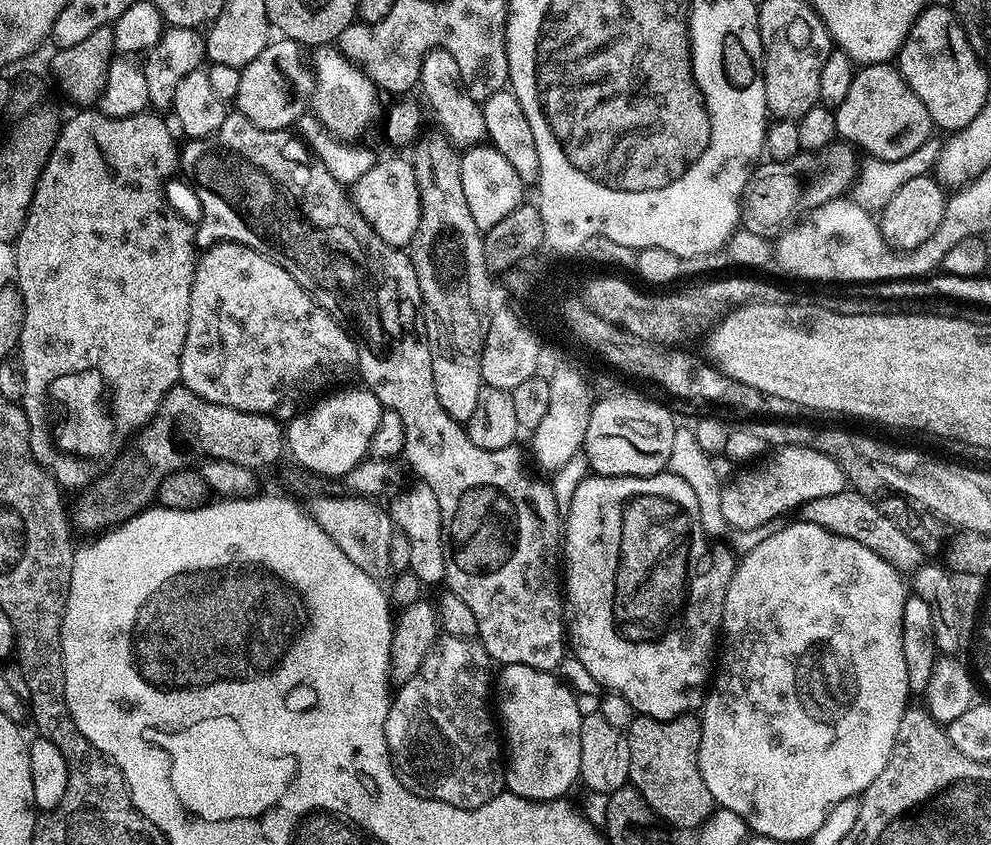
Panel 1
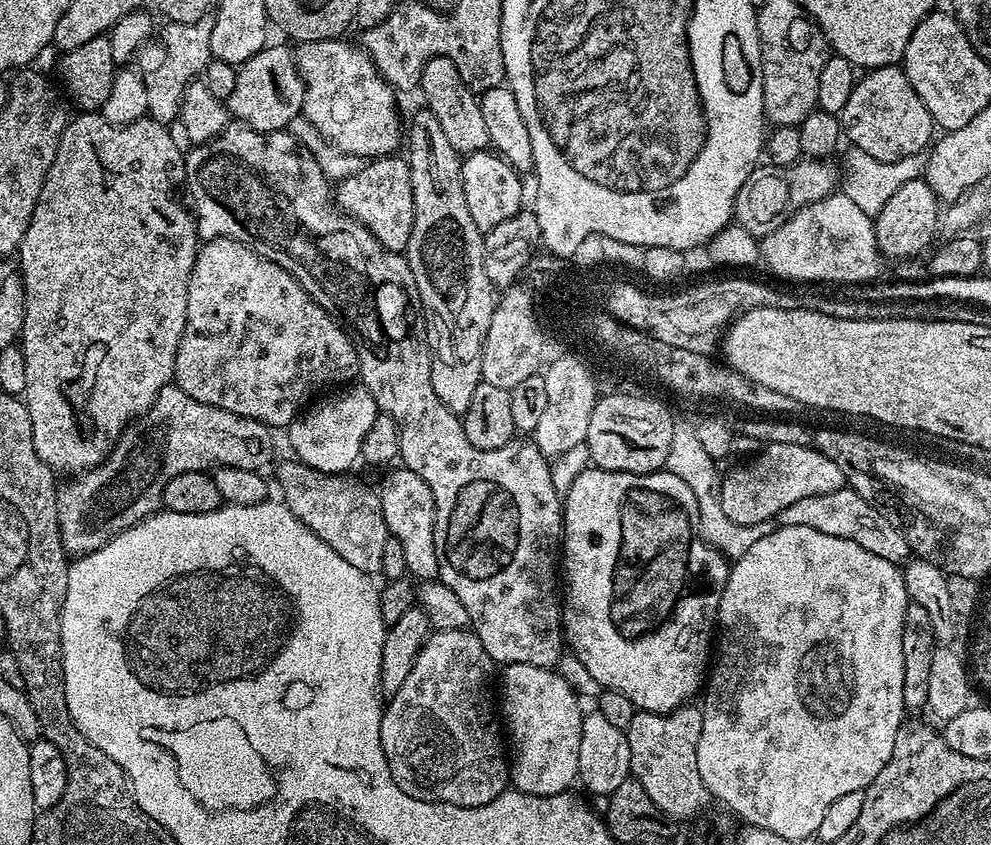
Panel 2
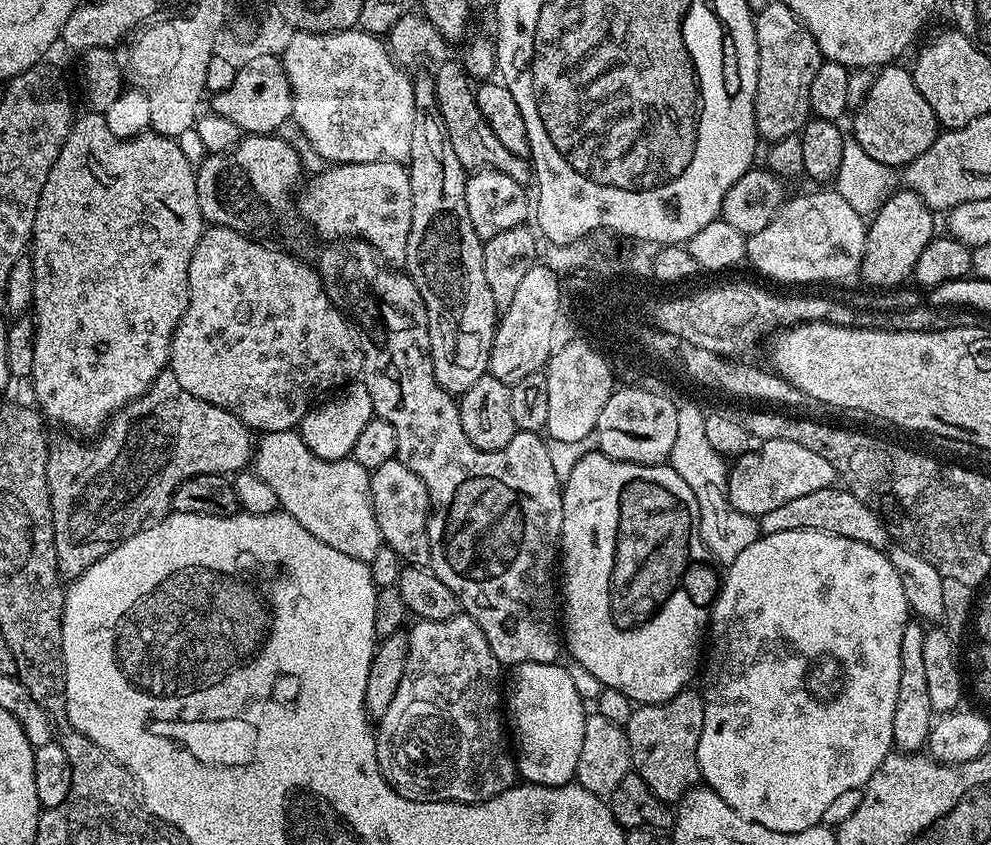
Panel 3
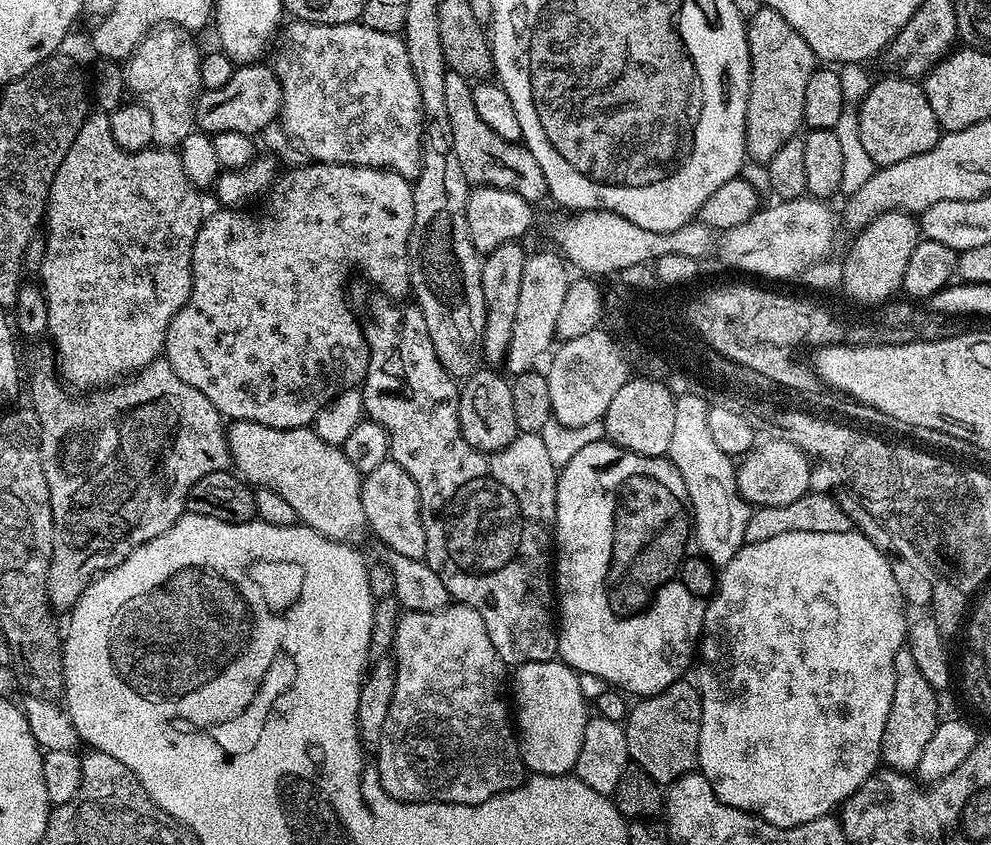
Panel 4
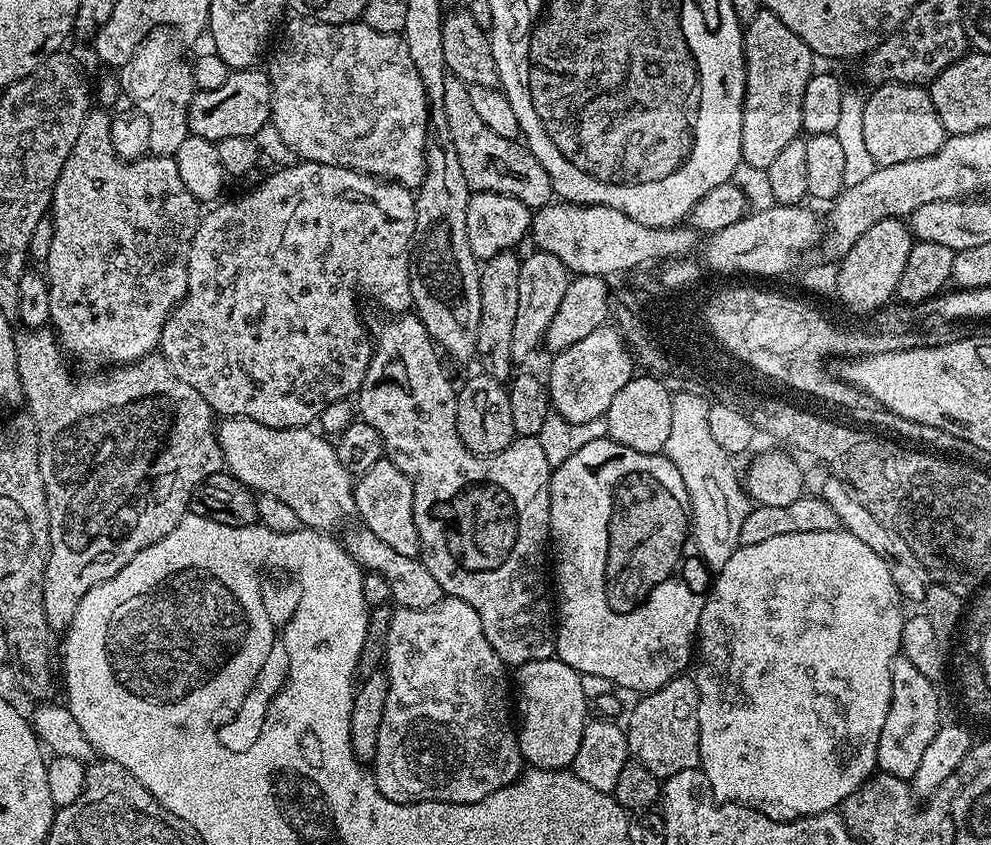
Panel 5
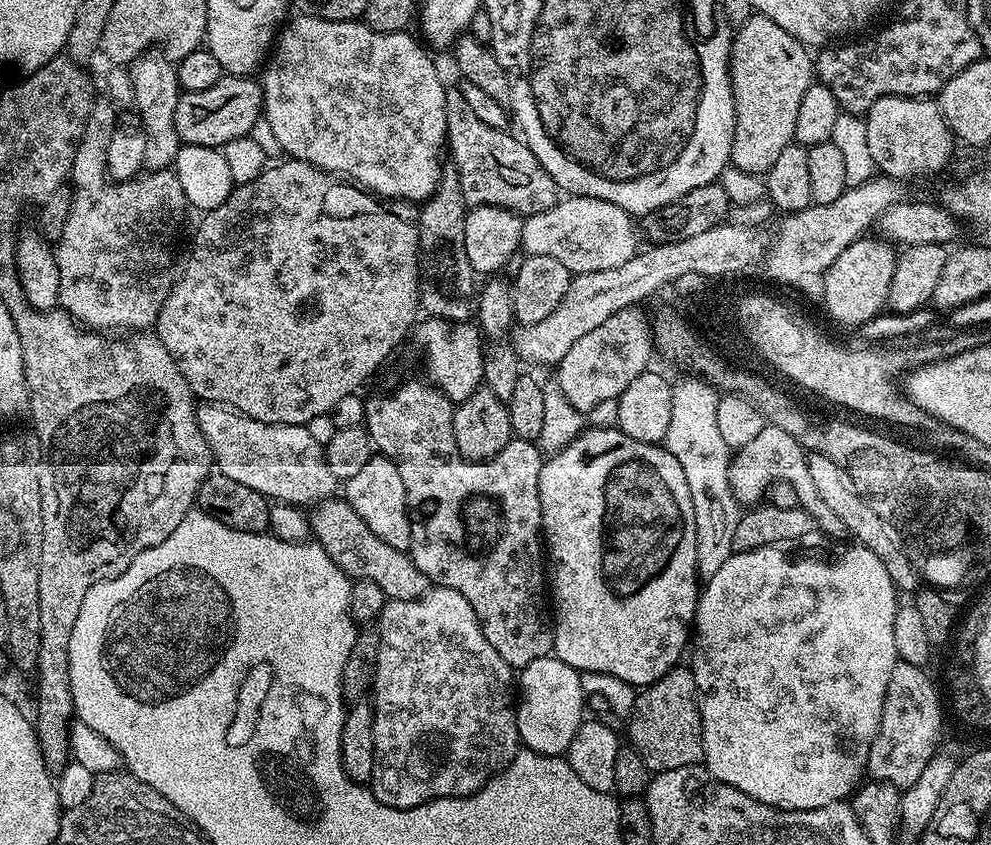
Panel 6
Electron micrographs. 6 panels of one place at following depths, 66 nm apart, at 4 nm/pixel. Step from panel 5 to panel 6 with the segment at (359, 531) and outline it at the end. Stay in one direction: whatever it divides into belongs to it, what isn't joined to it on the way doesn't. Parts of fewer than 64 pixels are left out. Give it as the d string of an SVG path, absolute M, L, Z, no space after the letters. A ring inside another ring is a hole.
M321 500L311 509L310 523L315 543L321 544L326 554L330 554L333 562L352 580L370 578L370 582L381 587L389 600L412 601L428 591L430 581L414 566L411 555L395 550L394 546L389 546L382 538L378 538L378 534L374 534L374 530L370 530L370 526L366 526L366 522L358 518L354 506L350 506L347 500Z

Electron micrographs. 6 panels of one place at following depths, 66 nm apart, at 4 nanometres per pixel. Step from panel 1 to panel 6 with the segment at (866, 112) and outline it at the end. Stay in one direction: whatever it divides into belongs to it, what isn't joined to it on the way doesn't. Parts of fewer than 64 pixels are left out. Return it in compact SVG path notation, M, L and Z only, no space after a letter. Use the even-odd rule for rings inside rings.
M923 96L878 98L863 119L867 145L877 173L909 182L915 176L932 176L942 171L952 156L954 137L935 99Z

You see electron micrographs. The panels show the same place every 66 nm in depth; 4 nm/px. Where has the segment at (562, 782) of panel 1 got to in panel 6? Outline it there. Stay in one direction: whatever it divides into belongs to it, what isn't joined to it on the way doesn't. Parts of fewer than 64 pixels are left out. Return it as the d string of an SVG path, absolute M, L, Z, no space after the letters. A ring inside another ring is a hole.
M554 654L534 658L518 672L518 699L515 701L516 729L521 745L527 751L543 756L564 756L574 734L586 719L586 695L582 690L581 673L566 666Z

